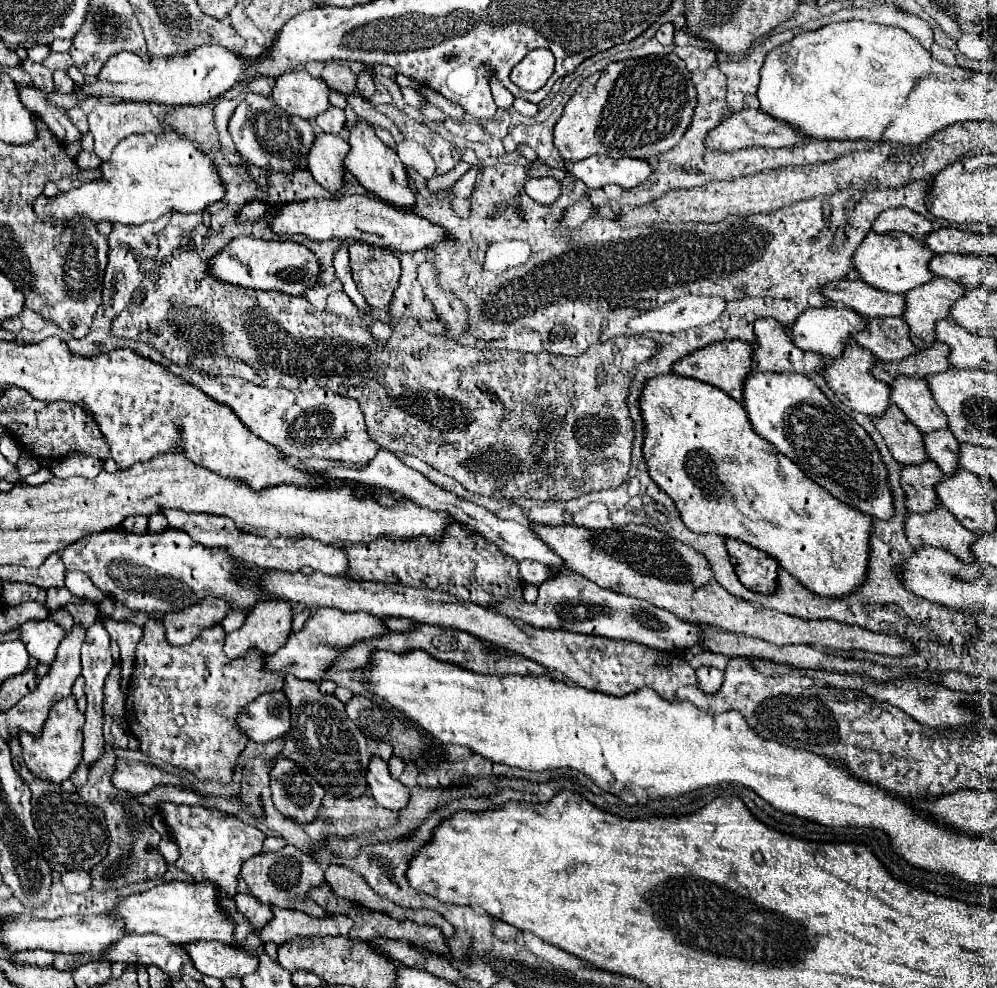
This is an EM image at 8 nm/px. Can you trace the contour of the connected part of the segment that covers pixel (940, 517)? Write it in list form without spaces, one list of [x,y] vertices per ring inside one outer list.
[[[935,508],[929,514],[909,514],[905,522],[905,534],[913,548],[941,548],[951,552],[961,562],[975,562],[971,552],[979,534],[963,528],[959,520],[945,508]]]

